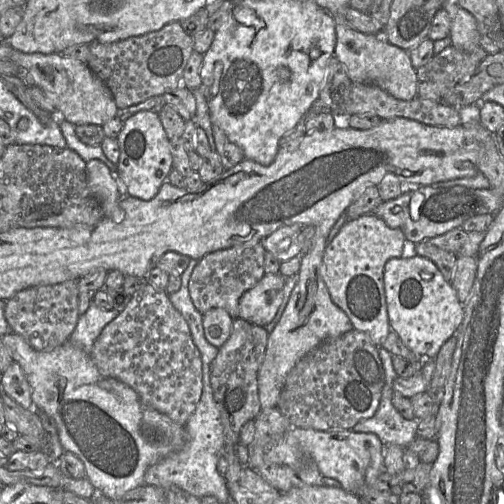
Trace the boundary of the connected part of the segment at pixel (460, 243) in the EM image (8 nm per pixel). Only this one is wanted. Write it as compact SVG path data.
M461 227L435 236L427 241L457 257L477 256L486 232L466 232Z

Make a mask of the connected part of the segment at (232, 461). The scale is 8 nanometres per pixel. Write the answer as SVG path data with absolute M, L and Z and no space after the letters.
M234 319L232 332L227 342L219 348L212 362L210 384L214 399L221 412L224 427L224 456L229 467L225 474L228 489L238 482L244 466L237 454L237 444L240 442L240 432L244 424L255 420L262 410L258 394L258 370L264 359L269 333L265 327L254 325L243 319Z

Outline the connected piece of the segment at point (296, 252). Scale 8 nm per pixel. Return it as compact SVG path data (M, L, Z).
M295 224L278 229L261 241L266 252L280 263L299 256L302 249L303 225Z

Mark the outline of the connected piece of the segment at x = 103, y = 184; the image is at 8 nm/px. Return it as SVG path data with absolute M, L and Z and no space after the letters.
M92 159L86 164L88 185L99 201L104 217L119 223L124 219L124 212L119 207L121 193L116 179L109 168L100 160Z

